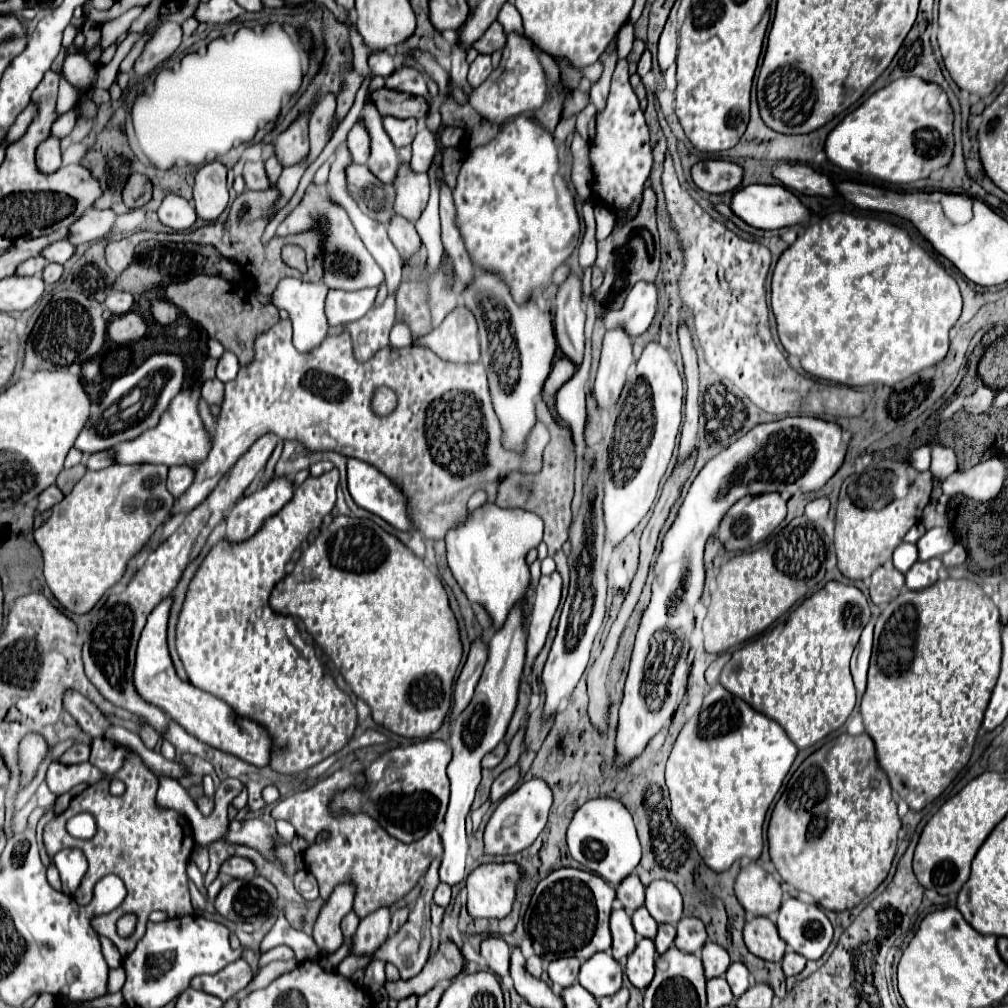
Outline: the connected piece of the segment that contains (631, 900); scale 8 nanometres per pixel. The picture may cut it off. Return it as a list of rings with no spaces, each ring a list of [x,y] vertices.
[[[629,875],[619,887],[617,887],[617,899],[623,903],[625,911],[629,915],[633,915],[641,905],[643,905],[643,895],[645,895],[645,887],[639,881],[637,875]]]

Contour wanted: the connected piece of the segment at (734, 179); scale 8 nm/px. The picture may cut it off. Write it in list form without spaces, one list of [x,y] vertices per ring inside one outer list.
[[[715,159],[695,163],[691,169],[691,177],[701,191],[723,195],[735,191],[743,183],[745,171],[737,163]]]

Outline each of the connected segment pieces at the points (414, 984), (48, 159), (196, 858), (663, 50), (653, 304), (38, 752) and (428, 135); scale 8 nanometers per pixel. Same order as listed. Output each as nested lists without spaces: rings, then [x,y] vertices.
[[[443,943],[437,949],[435,959],[429,959],[423,971],[409,980],[387,981],[384,987],[390,998],[397,1001],[410,995],[425,995],[435,983],[443,979],[453,979],[463,967],[463,955],[455,943]]]
[[[47,137],[37,147],[37,167],[43,173],[55,173],[61,167],[61,151],[59,151],[59,139]]]
[[[206,846],[195,847],[192,859],[196,863],[197,867],[199,867],[202,874],[207,873],[210,862],[208,848]]]
[[[679,1],[673,5],[667,25],[659,39],[659,55],[657,57],[659,57],[659,67],[663,71],[675,61],[675,55],[677,55],[677,9],[679,9]]]
[[[639,281],[627,295],[621,311],[609,311],[605,317],[605,327],[623,325],[631,337],[641,335],[649,329],[657,309],[657,285]]]
[[[27,735],[21,741],[19,751],[21,751],[21,785],[25,787],[35,777],[39,763],[47,755],[47,743],[39,735]]]
[[[421,129],[413,141],[413,159],[411,159],[413,171],[427,171],[435,153],[437,153],[435,135],[429,129]]]

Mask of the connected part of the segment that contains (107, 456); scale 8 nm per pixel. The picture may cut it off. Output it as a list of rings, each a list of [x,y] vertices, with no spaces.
[[[111,449],[109,451],[99,451],[99,453],[93,453],[87,461],[87,467],[91,471],[97,471],[97,469],[105,469],[105,467],[111,467],[115,465],[115,461],[111,459]]]

